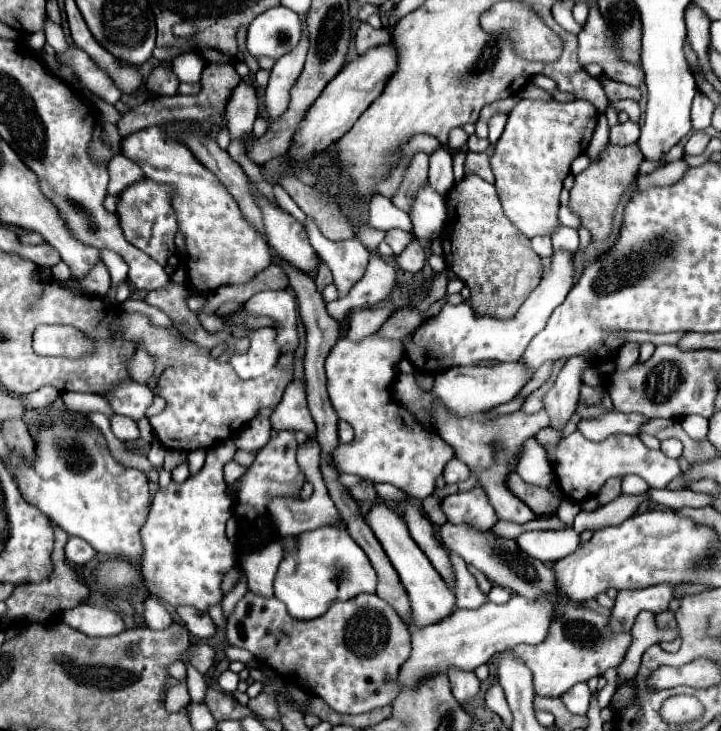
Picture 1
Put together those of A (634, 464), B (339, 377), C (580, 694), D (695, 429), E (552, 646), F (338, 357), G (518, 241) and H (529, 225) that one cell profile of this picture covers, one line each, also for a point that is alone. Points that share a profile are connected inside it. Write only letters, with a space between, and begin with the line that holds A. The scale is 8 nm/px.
A
B F
C
D
E
G
H

